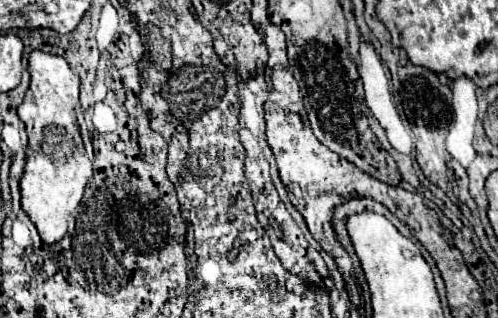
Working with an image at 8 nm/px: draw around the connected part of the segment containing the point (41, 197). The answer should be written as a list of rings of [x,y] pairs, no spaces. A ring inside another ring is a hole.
[[[44,51],[30,53],[28,71],[30,89],[18,107],[18,115],[28,131],[26,169],[20,181],[22,209],[36,225],[40,239],[52,245],[66,235],[68,217],[80,205],[84,187],[92,177],[92,163],[86,157],[74,113],[78,105],[78,75],[72,73],[64,57]]]

